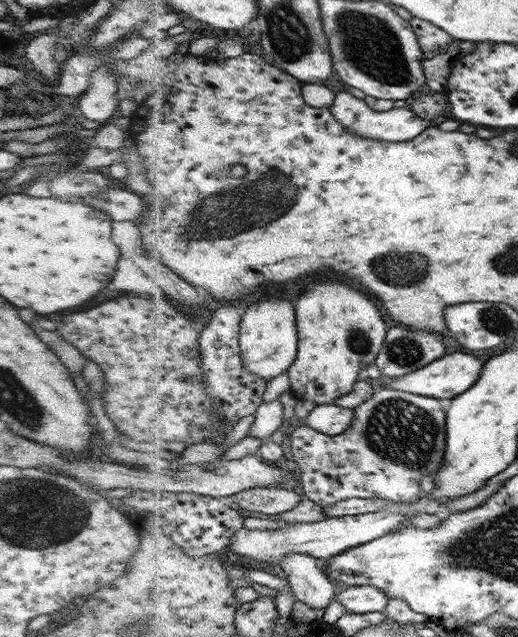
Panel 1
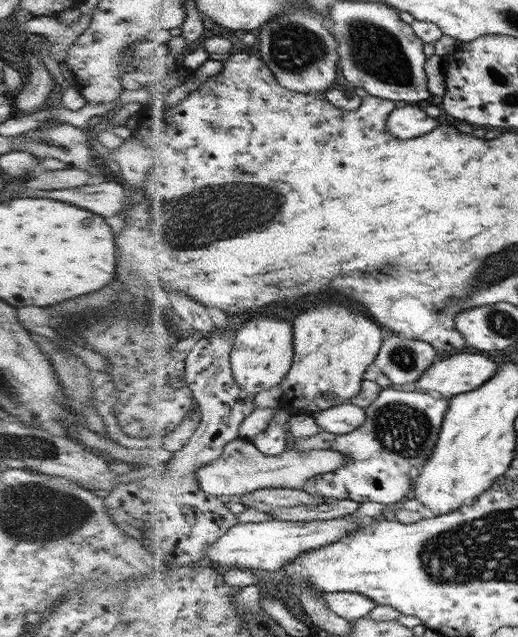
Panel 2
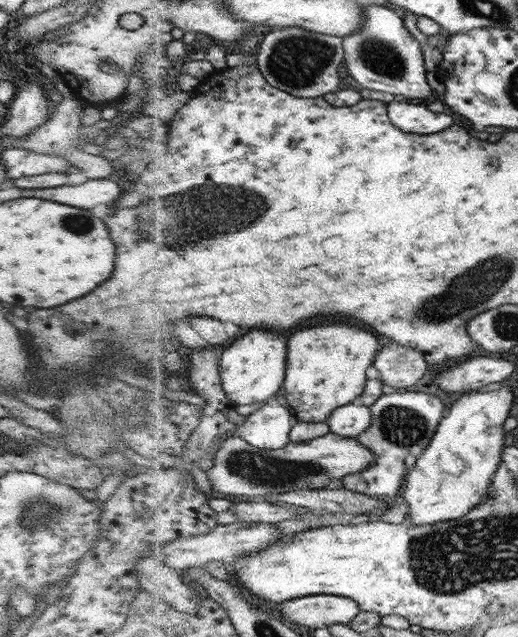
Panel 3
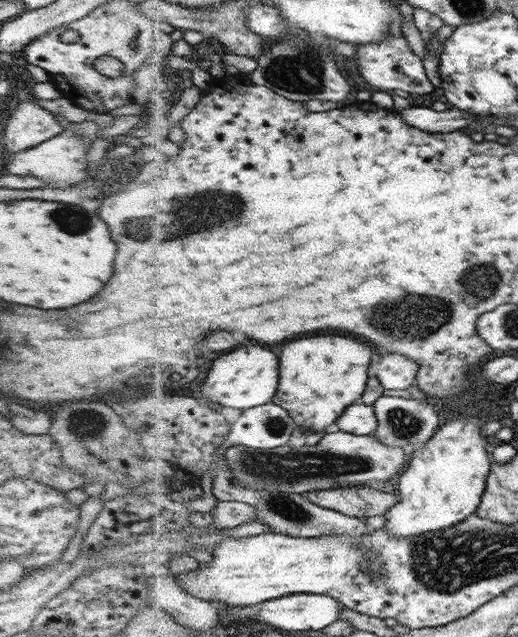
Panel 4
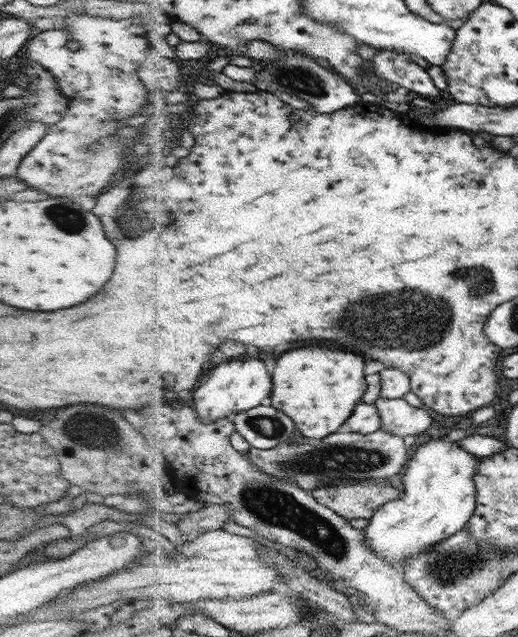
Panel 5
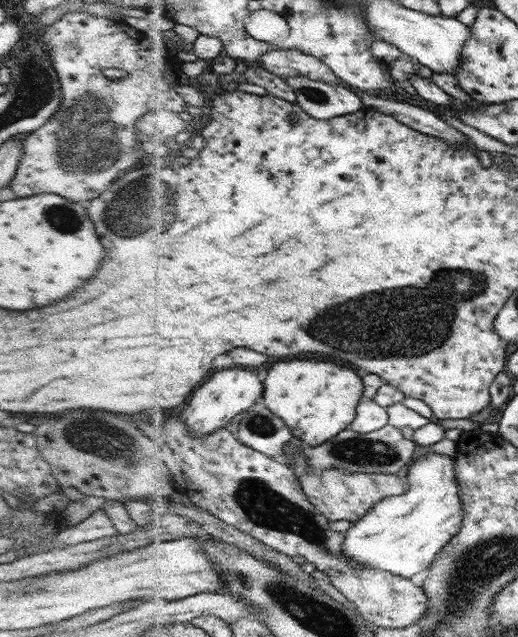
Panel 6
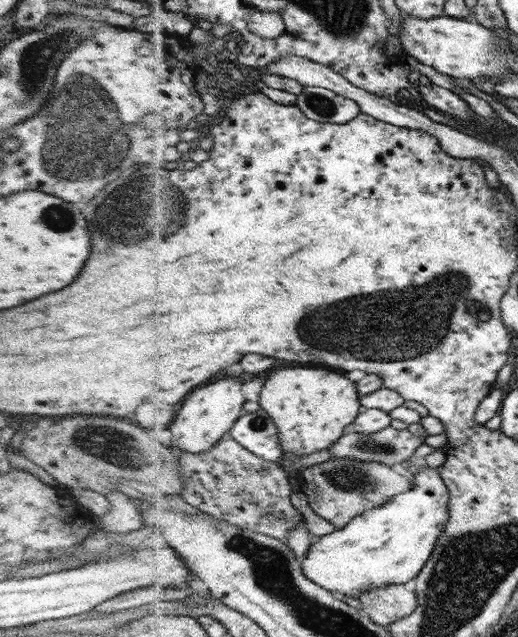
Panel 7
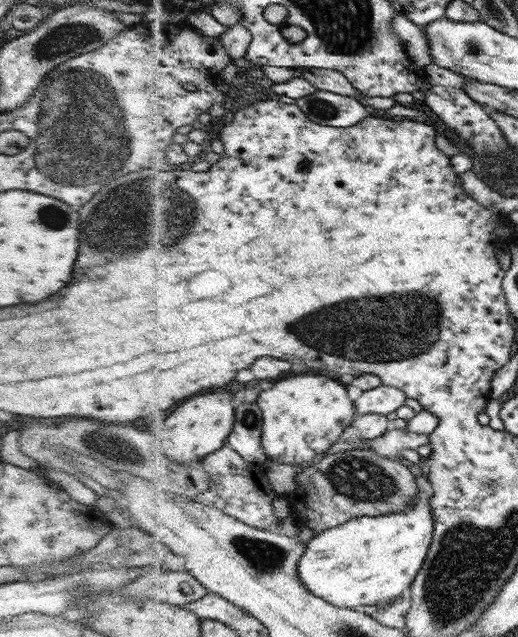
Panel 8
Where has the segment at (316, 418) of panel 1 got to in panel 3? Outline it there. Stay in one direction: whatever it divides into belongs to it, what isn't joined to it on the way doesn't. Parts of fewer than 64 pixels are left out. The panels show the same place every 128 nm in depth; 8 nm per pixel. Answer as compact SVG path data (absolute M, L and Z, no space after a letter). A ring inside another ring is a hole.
M355 402L341 406L330 418L332 432L345 437L356 437L364 434L374 422L372 407L357 405Z

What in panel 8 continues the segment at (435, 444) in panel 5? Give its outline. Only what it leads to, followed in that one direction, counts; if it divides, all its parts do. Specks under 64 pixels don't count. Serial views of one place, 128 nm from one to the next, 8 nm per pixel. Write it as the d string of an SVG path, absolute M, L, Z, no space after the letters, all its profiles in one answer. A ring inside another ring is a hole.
M418 492L415 504L406 511L385 516L359 517L351 519L342 526L336 526L322 532L308 542L307 553L299 564L299 576L303 584L312 590L312 594L335 603L336 606L361 610L364 606L380 607L382 602L392 602L410 588L431 549L434 538L435 523L428 493Z

